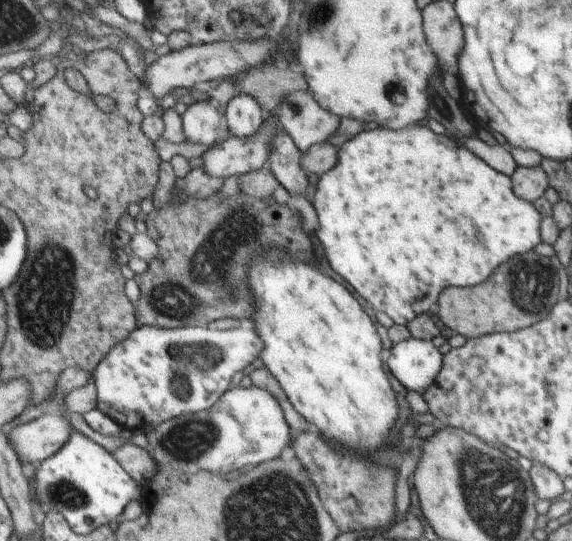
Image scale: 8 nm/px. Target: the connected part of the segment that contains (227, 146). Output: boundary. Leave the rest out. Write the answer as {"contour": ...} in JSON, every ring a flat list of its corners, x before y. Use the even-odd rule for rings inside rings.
{"contour":[[275,113,265,114,258,132,246,138,229,136,201,155,202,166,210,176,221,179,259,169,266,165,270,140,279,131]]}

